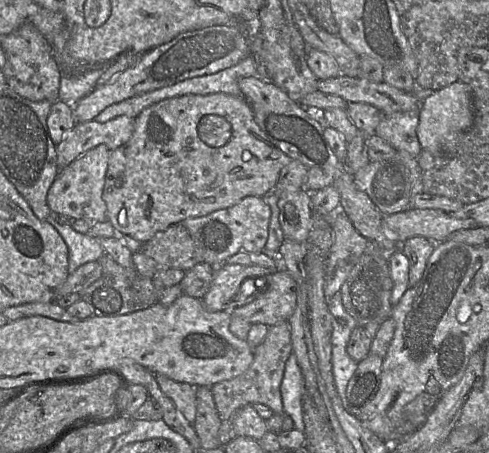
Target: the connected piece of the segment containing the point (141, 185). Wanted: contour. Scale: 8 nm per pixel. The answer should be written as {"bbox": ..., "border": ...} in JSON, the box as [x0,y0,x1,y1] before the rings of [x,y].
{"bbox":[103,93,291,244],"border":[[[225,93],[210,95],[184,95],[166,99],[144,109],[135,118],[133,134],[128,142],[110,151],[108,170],[103,188],[103,200],[107,206],[107,220],[113,225],[117,236],[129,236],[141,244],[150,241],[158,232],[180,224],[193,217],[203,217],[214,211],[237,204],[248,196],[264,197],[275,188],[282,168],[291,158],[274,145],[254,120],[250,104],[243,96],[232,96]]]}

